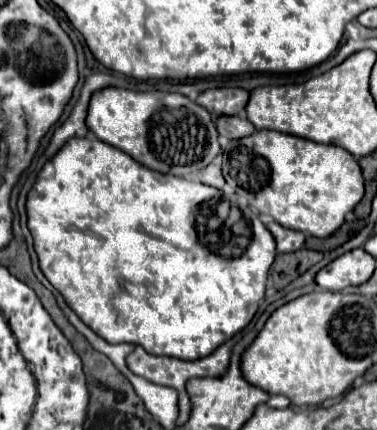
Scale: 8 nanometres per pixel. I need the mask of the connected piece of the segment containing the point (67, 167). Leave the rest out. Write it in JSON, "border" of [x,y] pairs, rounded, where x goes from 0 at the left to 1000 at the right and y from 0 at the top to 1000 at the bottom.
{"border":[[[188,321],[103,400],[93,433],[72,456],[72,526],[88,549],[88,577],[98,586],[109,633],[167,684],[183,716],[236,763],[247,763],[247,772],[263,772],[263,781],[273,781],[284,795],[305,795],[305,800],[347,795],[379,805],[390,819],[411,828],[422,823],[422,828],[464,828],[480,837],[523,837],[528,828],[560,823],[581,800],[607,791],[623,772],[634,772],[666,749],[666,740],[687,716],[687,702],[703,688],[708,628],[729,605],[729,558],[687,512],[682,493],[666,488],[655,470],[645,470],[645,484],[634,479],[634,465],[618,465],[618,479],[597,474],[592,484],[607,479],[602,502],[576,493],[576,479],[592,479],[592,447],[576,437],[385,391],[332,353],[257,321]]]}

